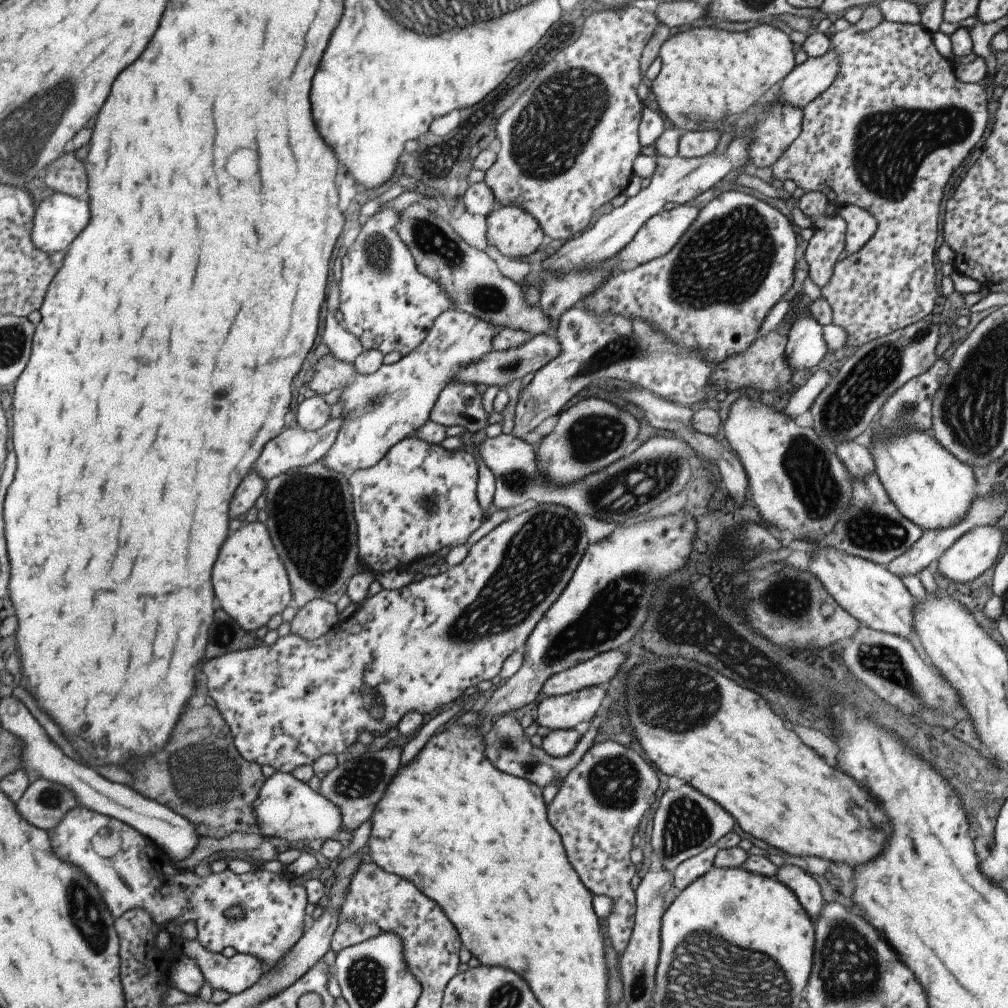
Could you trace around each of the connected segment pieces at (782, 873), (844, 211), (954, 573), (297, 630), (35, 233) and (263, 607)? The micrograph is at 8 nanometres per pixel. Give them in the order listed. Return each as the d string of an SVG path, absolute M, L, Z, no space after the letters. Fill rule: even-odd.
M783 863L776 868L774 878L795 895L803 910L814 922L824 903L817 882L806 873L806 870L801 870L801 868L787 863Z
M845 205L834 207L835 215L839 215L846 224L844 251L846 255L857 252L873 236L876 222L871 213L862 211L859 207Z
M974 526L964 532L953 544L941 553L936 560L936 571L949 582L965 589L968 582L975 580L989 565L997 560L997 554L1003 544L999 526Z
M313 599L297 610L290 621L290 633L311 642L334 627L337 618L334 604L324 599Z
M54 192L34 206L31 228L28 232L31 244L48 255L57 250L65 251L68 244L81 232L81 228L87 224L87 216L89 214L86 201Z
M256 520L227 536L211 568L211 584L221 610L247 632L261 633L267 620L283 612L292 600L286 570L265 525Z

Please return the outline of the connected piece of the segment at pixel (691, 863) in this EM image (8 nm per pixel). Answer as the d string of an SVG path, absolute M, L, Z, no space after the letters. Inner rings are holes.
M711 845L699 854L681 861L678 866L674 868L673 872L671 872L675 888L678 891L683 890L696 878L705 874L707 870L712 867L712 860L718 850L715 845Z

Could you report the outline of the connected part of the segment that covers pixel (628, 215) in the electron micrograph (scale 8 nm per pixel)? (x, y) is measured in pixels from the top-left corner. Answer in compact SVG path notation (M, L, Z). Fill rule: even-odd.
M742 137L739 140L732 138L725 154L711 152L708 155L690 159L679 155L667 158L657 154L654 147L640 147L640 154L651 156L655 161L655 169L649 177L649 184L634 196L627 197L621 206L613 207L609 213L599 216L594 224L566 240L557 251L547 255L546 259L540 262L540 266L561 275L564 271L578 267L591 267L611 258L612 255L615 256L616 251L621 250L633 238L648 218L661 211L663 204L683 205L701 192L705 192L731 170L742 167L745 162L750 164L746 151L747 145L748 137Z

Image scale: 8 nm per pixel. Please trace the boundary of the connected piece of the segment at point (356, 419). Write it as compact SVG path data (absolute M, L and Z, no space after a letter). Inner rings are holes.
M453 308L444 310L432 320L427 334L415 348L393 364L381 363L372 373L361 374L353 369L352 363L340 361L331 354L320 357L307 372L307 382L304 386L307 385L309 390L313 390L314 396L320 397L331 390L341 390L337 402L341 404L340 416L343 418L329 450L319 461L332 471L344 475L377 464L389 448L407 435L413 435L429 420L430 410L439 392L464 366L477 362L492 350L492 340L499 329L499 326L495 328L479 317Z

